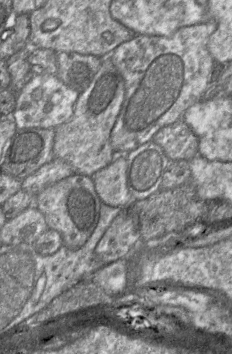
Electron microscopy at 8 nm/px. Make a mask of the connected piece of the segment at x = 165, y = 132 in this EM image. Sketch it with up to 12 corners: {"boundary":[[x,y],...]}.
{"boundary":[[181,119],[152,139],[170,161],[198,154],[198,138]]}

